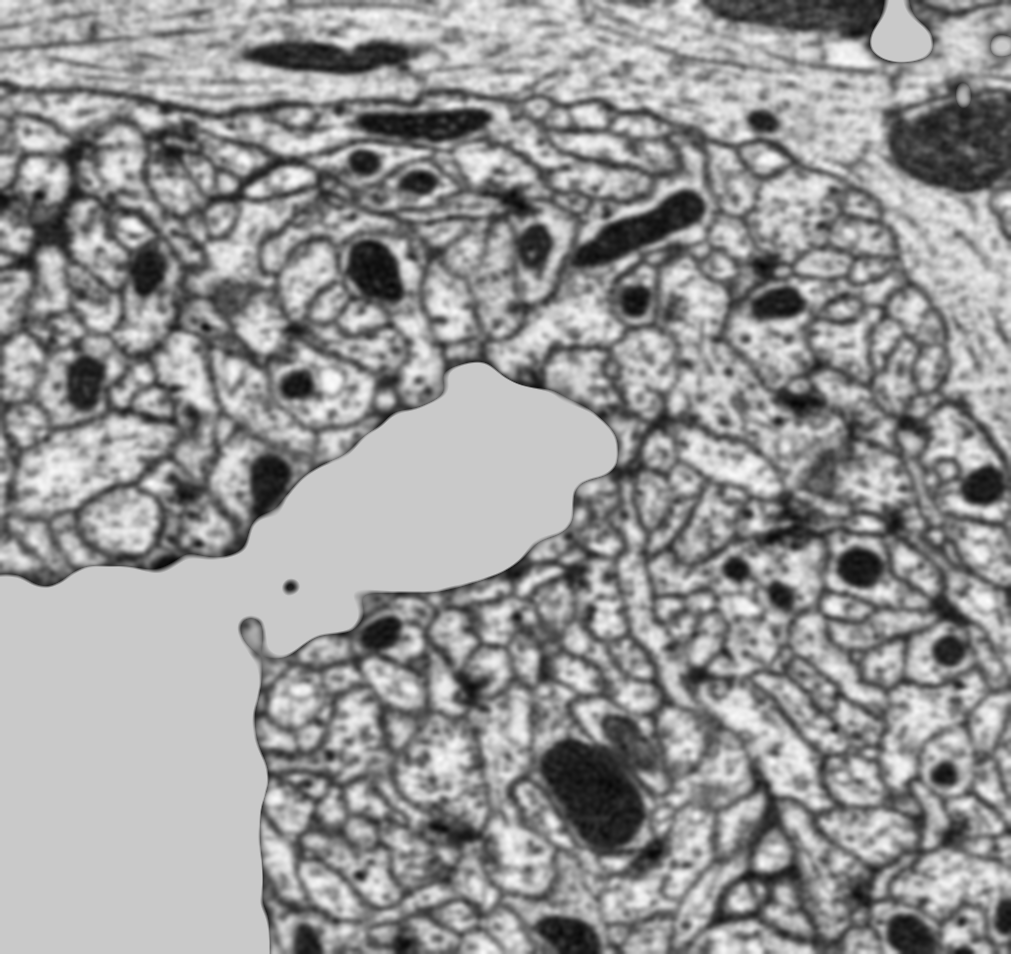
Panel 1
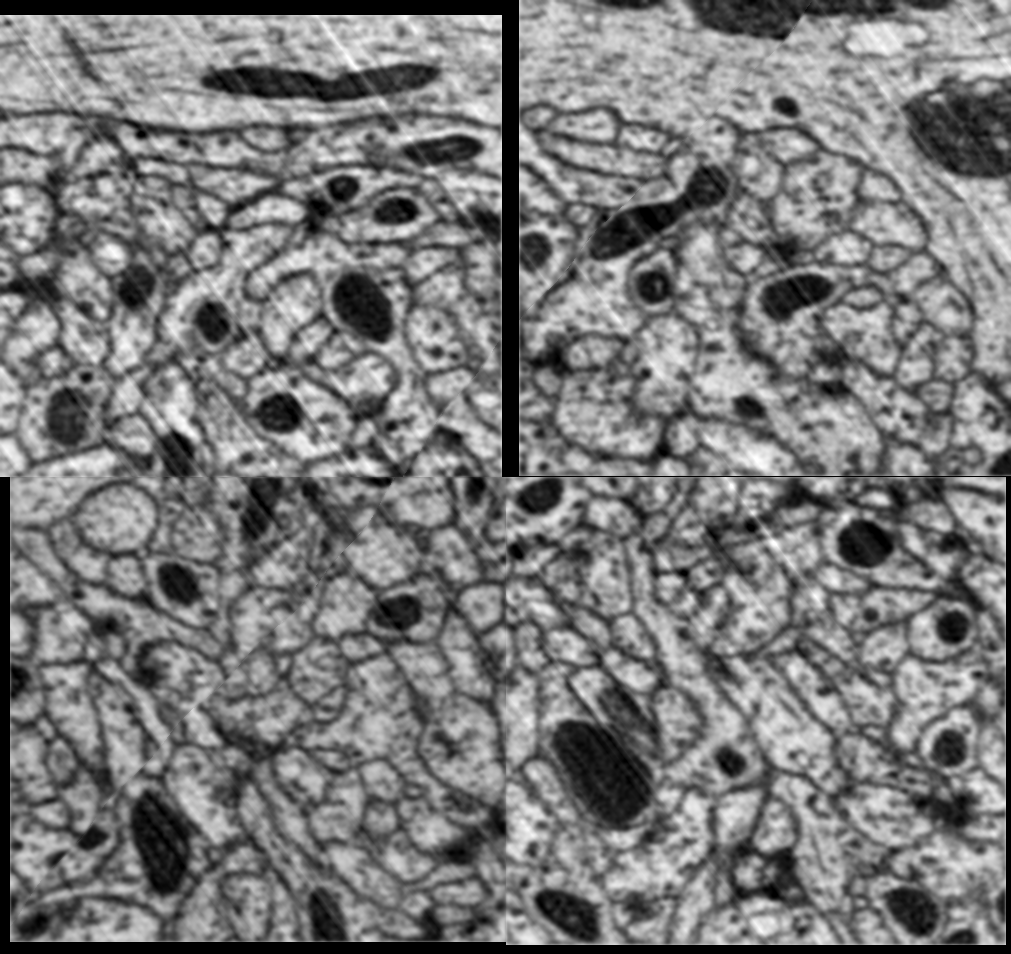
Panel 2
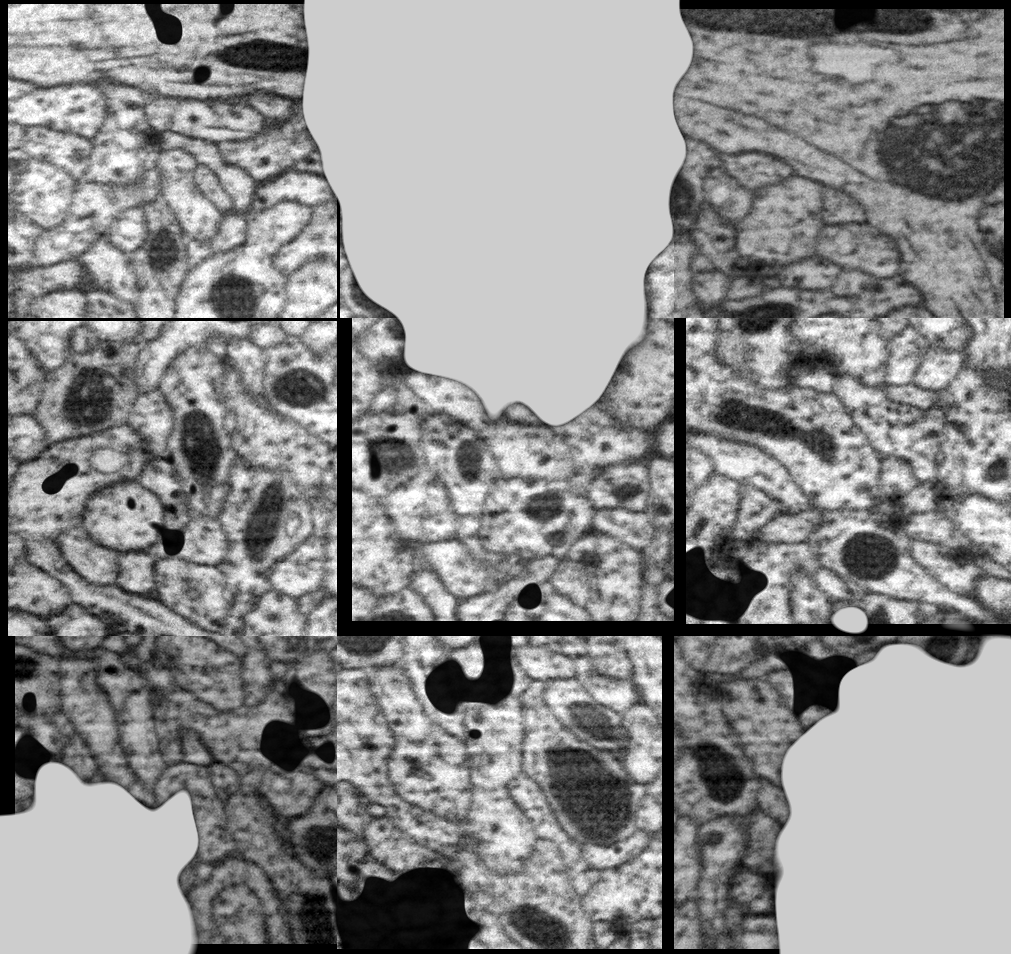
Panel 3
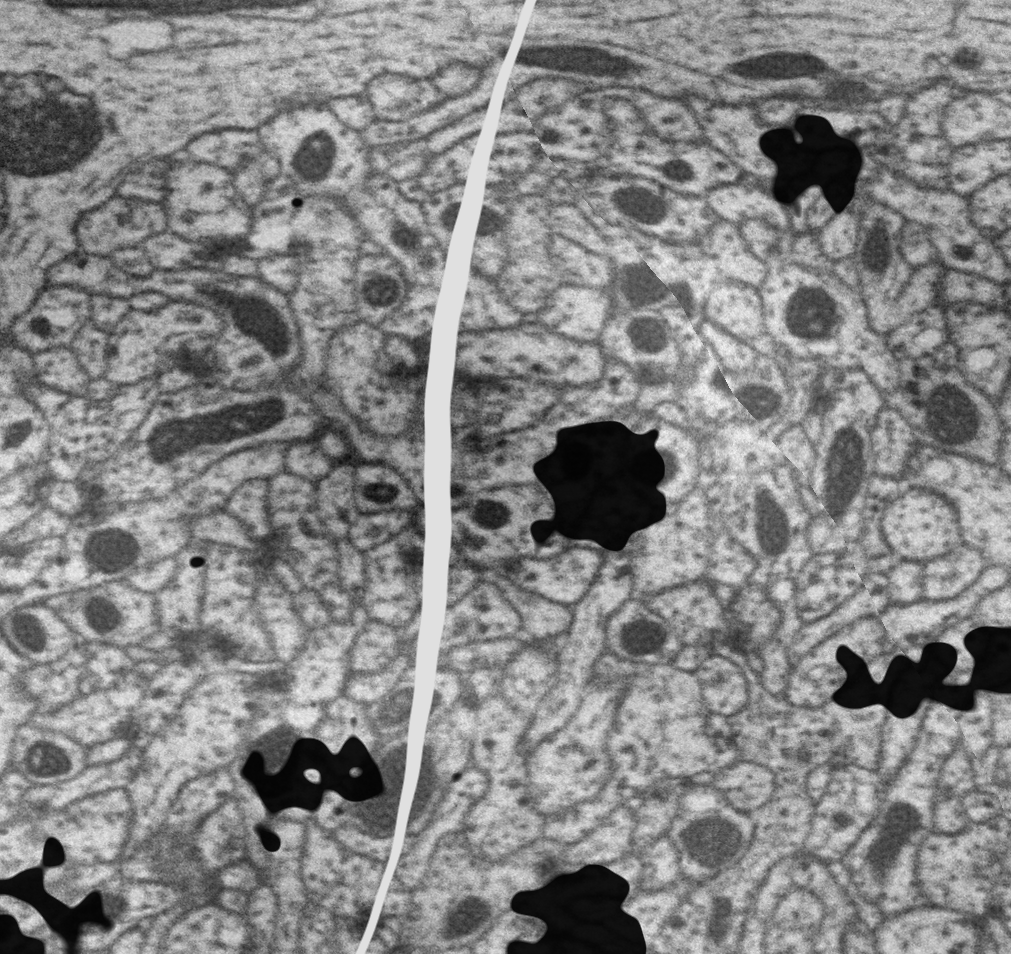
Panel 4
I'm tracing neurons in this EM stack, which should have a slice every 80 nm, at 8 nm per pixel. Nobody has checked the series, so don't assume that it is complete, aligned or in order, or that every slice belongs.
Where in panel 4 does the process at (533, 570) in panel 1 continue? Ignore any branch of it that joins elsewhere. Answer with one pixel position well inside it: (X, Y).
(541, 620)

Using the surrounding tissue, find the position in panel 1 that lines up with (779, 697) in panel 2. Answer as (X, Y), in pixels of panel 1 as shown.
(773, 720)

